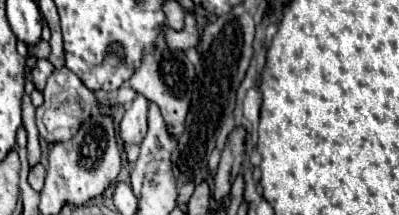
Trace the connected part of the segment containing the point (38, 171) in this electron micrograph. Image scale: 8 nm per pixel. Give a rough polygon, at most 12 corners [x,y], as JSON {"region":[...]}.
{"region":[[42,164],[32,166],[28,182],[36,192],[42,190],[46,170]]}

